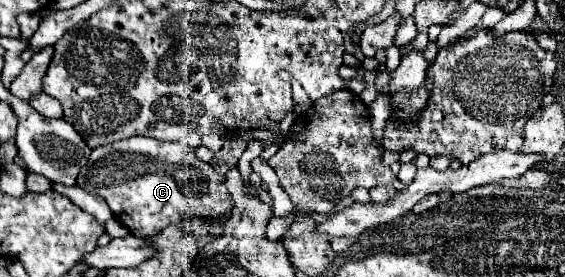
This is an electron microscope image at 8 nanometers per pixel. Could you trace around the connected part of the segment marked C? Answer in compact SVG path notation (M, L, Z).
M133 136L95 148L87 166L79 172L77 186L105 198L115 218L139 238L159 234L165 226L179 224L181 218L213 216L215 224L209 228L207 238L211 240L221 234L219 220L221 214L229 210L229 194L223 188L223 176L217 174L209 162L201 162L195 150L185 144L147 136Z

